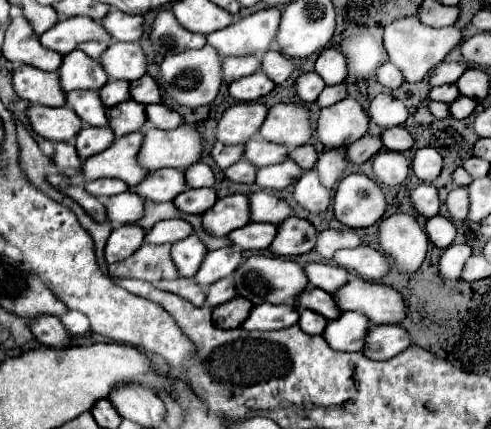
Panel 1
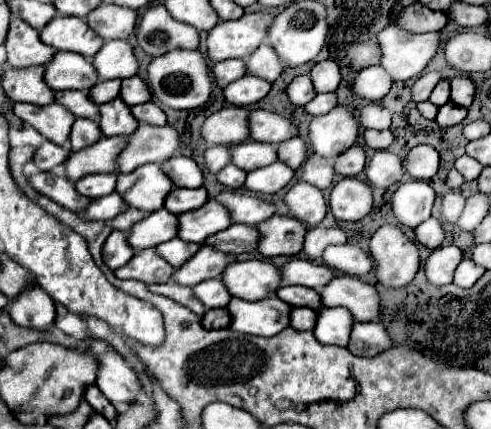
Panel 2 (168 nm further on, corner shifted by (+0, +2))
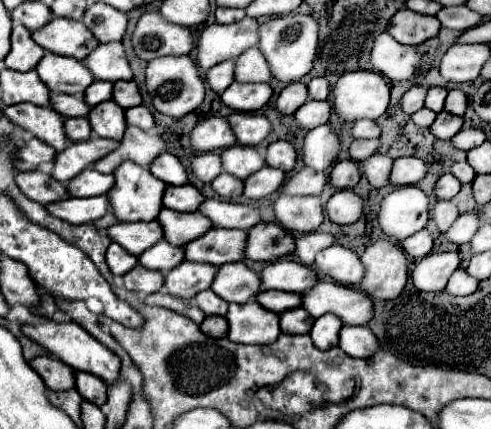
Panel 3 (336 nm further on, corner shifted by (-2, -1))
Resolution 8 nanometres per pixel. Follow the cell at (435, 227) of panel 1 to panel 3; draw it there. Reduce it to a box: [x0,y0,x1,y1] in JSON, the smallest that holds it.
[402,228,434,258]

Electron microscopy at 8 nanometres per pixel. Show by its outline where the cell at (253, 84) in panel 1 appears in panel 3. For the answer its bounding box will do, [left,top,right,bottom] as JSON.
[222,82,272,112]

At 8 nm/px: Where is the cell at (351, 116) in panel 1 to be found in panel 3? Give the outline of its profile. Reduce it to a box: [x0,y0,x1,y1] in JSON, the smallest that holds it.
[304,124,340,170]

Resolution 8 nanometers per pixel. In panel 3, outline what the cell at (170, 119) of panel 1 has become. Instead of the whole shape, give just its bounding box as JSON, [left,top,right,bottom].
[126,106,154,130]

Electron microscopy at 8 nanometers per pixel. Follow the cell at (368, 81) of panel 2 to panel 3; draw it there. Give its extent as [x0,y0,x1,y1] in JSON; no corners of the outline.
[334,70,390,122]

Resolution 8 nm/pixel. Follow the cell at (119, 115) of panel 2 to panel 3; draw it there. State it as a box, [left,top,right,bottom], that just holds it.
[88,100,126,140]

